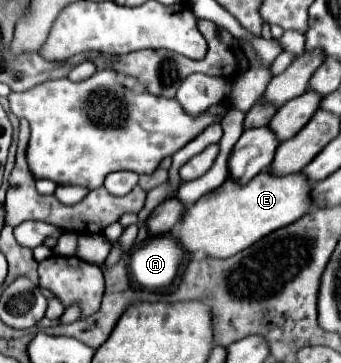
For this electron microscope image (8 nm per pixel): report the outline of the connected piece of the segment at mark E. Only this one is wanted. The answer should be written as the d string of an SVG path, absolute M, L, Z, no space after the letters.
M263 169L245 185L237 185L233 179L229 179L219 189L189 205L181 223L171 229L171 235L191 253L205 251L209 257L231 257L275 229L301 219L301 215L313 207L311 187L313 183L301 171L281 177L273 175L269 169Z

